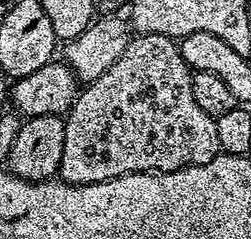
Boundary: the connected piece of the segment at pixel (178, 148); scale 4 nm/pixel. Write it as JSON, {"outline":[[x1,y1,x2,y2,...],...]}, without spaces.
{"outline":[[135,34,128,41,125,52,121,52,121,56,117,56,115,63,111,67,105,68,105,72,101,72,101,76,97,76,97,80,86,83,76,94,75,103,65,115,65,148,61,151,58,177,64,182,82,184,84,182,104,182,110,178,125,176,126,174,158,174,159,172,180,170,186,166,209,164,209,160,213,160,221,152,217,140,217,124,215,118,209,116,209,112,198,107,197,102,193,100,192,73,181,56,176,39,160,34]]}

